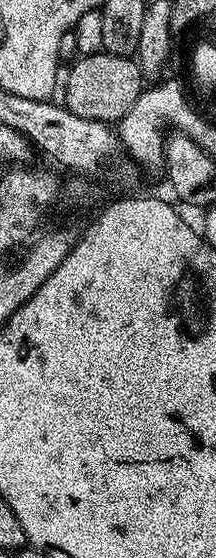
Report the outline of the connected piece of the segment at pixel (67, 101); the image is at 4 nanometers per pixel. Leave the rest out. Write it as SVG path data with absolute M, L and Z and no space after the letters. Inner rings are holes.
M94 52L88 56L80 55L68 68L71 69L68 72L66 69L61 84L61 100L68 110L77 114L77 118L114 125L133 110L133 102L137 102L145 87L145 73L138 59L129 56Z

